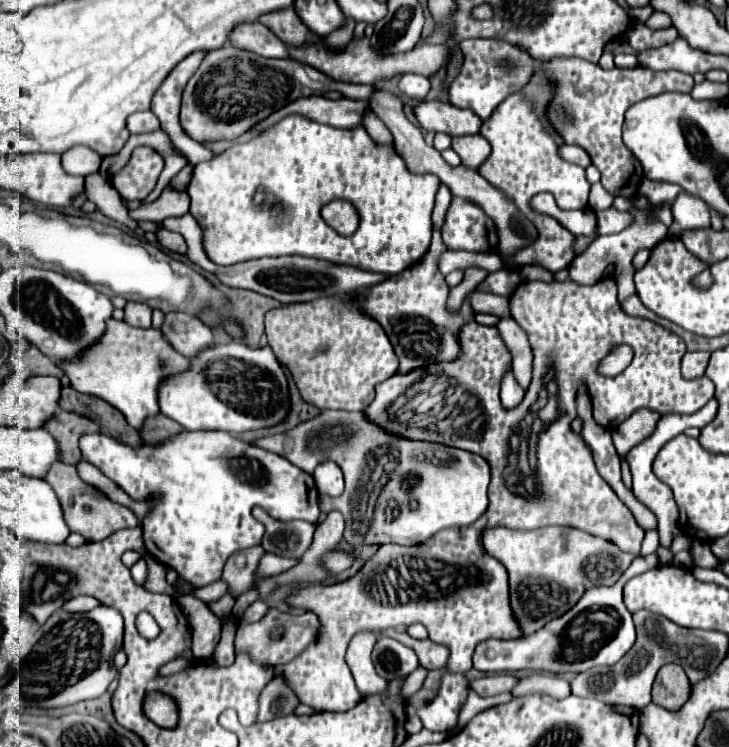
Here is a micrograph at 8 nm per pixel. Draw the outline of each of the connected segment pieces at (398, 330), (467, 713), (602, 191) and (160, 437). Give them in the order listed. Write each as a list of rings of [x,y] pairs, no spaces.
[[[434,228],[432,244],[420,262],[368,290],[358,290],[358,296],[366,300],[366,312],[370,312],[370,316],[374,316],[388,334],[400,360],[400,374],[426,368],[428,364],[458,360],[460,328],[474,320],[474,310],[468,298],[458,310],[448,310],[446,306],[450,288],[444,282],[444,276],[438,272],[438,258],[444,254],[444,250],[446,244],[440,236],[440,230]]]
[[[468,688],[468,698],[460,710],[460,716],[458,716],[458,724],[454,730],[462,730],[476,714],[480,714],[482,710],[488,710],[493,706],[507,703],[512,700],[514,696],[511,693],[504,693],[491,698],[480,698],[472,688]]]
[[[600,182],[592,184],[592,192],[590,192],[590,208],[592,210],[610,208],[612,202],[614,202],[614,196],[610,192],[606,192],[606,188]]]
[[[158,414],[158,416],[150,418],[150,420],[146,420],[146,428],[142,428],[140,436],[146,440],[146,444],[158,446],[164,440],[168,440],[170,436],[176,436],[180,432],[184,432],[184,428],[178,422],[170,420],[164,414]]]

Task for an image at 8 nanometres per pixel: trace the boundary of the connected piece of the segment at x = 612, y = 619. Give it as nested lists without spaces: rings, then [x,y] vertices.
[[[654,552],[646,557],[636,558],[614,586],[594,586],[584,592],[582,600],[558,620],[552,620],[538,632],[516,638],[516,640],[486,640],[476,646],[474,668],[490,674],[532,670],[532,672],[584,672],[594,666],[616,664],[636,642],[636,630],[632,614],[624,606],[622,588],[630,576],[644,573],[659,565]]]

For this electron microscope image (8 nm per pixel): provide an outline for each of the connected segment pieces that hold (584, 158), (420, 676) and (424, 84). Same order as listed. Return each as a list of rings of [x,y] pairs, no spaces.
[[[564,144],[564,146],[562,146],[562,158],[568,160],[568,162],[578,164],[578,166],[582,166],[582,168],[586,168],[586,166],[592,164],[588,152],[586,152],[584,148],[576,146],[576,144]]]
[[[418,668],[418,672],[410,674],[410,676],[402,682],[402,688],[400,688],[400,696],[402,696],[402,700],[410,700],[410,698],[420,690],[420,686],[422,686],[426,674],[428,674],[426,670]]]
[[[402,74],[398,88],[402,94],[406,94],[412,100],[424,100],[430,90],[430,82],[426,76],[420,74]]]

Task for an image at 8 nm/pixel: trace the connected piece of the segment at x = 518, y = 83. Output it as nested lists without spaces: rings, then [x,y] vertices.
[[[498,38],[462,40],[460,48],[464,52],[464,64],[458,78],[450,86],[450,104],[468,108],[482,120],[486,120],[510,92],[524,88],[536,72],[534,58],[528,52]]]

